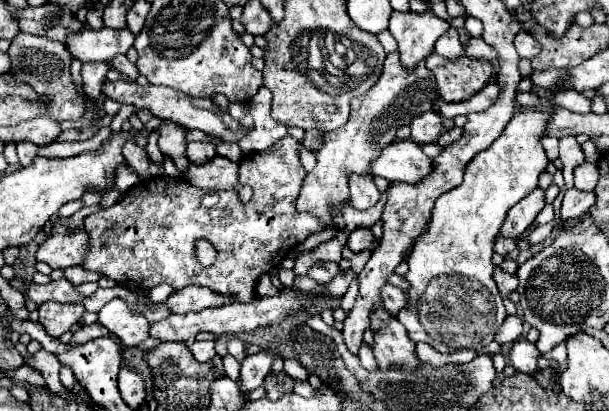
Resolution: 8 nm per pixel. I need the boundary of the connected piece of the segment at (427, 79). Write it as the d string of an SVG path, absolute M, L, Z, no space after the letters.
M387 54L383 72L375 86L371 86L363 96L351 100L351 116L343 128L323 134L323 144L315 152L317 166L303 180L299 200L295 202L297 212L307 212L319 218L327 228L335 228L335 214L341 214L343 206L349 202L347 176L371 176L371 164L379 158L379 152L395 140L395 130L403 124L409 124L415 116L433 108L435 96L435 78L429 70L423 70L425 60L421 60L413 70L403 68L399 54Z

